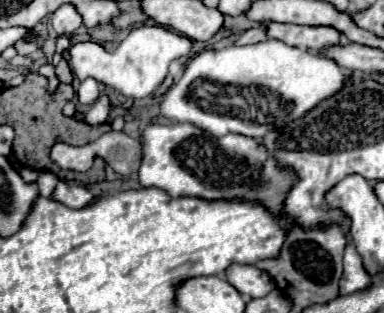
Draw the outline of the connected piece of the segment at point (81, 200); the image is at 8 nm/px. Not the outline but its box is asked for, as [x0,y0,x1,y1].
[53,181,99,209]

